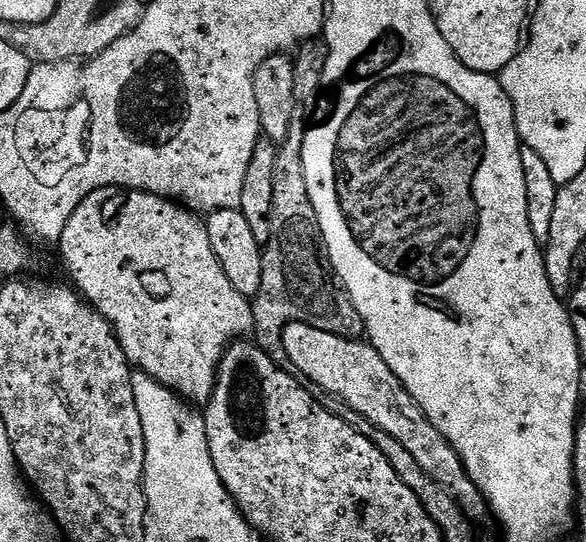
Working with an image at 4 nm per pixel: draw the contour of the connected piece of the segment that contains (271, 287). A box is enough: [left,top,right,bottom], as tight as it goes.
[252,122,363,362]

